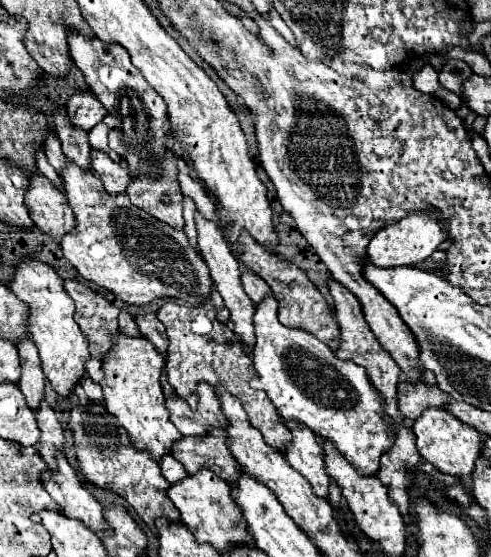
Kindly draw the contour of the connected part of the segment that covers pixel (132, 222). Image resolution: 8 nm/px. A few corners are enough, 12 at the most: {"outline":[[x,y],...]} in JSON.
{"outline":[[63,169],[65,259],[131,307],[209,301],[185,231]]}

